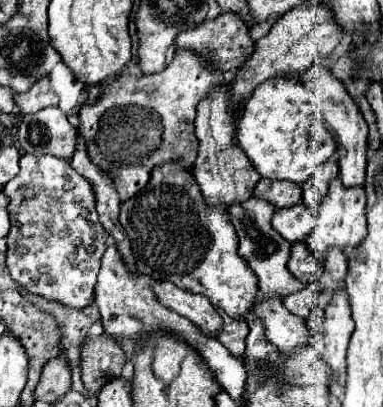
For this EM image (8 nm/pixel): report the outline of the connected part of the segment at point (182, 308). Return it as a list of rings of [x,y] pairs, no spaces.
[[[153,282],[151,290],[155,292],[159,304],[189,318],[205,334],[215,336],[217,330],[221,328],[221,318],[215,312],[215,308],[209,304],[209,300],[205,300],[205,296],[181,290],[171,282]]]

